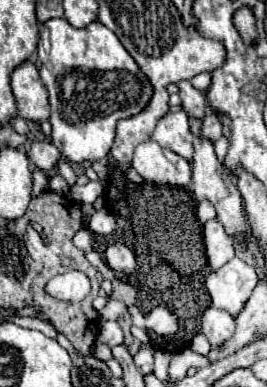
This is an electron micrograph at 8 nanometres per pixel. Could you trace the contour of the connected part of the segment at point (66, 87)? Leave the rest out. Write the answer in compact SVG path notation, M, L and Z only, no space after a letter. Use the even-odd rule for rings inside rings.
M65 18L47 20L45 24L41 24L39 58L35 66L39 68L41 80L49 92L49 122L53 126L53 144L69 162L97 162L107 158L115 138L117 122L143 112L153 96L153 86L149 78L141 72L137 62L119 42L119 38L101 22L91 22L87 28L77 30L69 26Z

